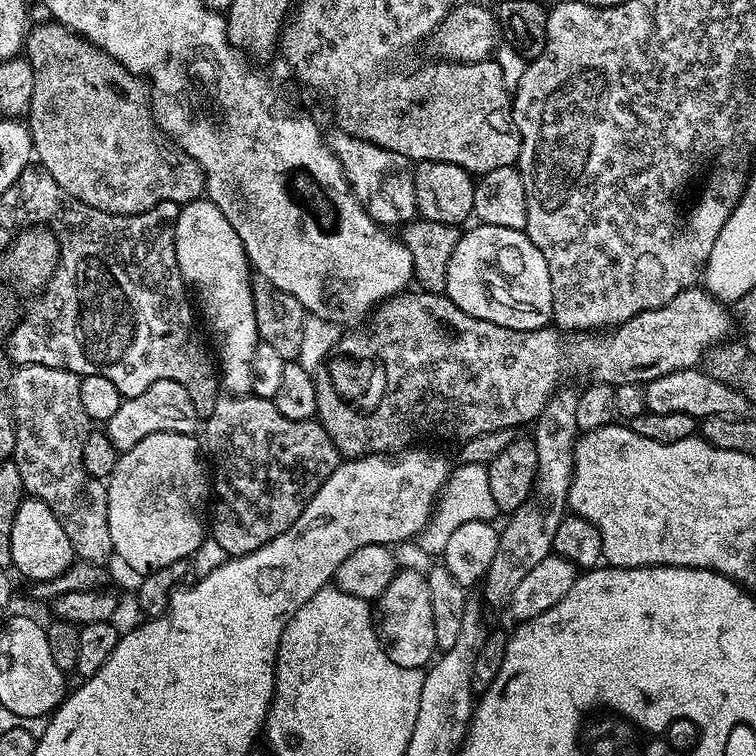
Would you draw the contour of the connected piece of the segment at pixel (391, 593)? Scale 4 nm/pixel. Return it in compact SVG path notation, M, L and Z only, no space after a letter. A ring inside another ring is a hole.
M412 568L397 571L390 586L380 595L378 635L385 652L398 666L424 670L431 665L438 649L434 638L434 606L430 606L430 586L423 571L415 572Z

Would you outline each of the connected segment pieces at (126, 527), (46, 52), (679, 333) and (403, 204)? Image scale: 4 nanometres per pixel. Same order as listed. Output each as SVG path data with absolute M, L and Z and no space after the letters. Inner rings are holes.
M159 432L158 434L150 434L142 439L132 449L125 451L123 455L116 461L116 468L112 471L112 475L108 477L106 483L108 485L108 525L110 526L110 542L112 543L112 551L128 568L133 568L139 574L147 574L154 570L162 570L162 566L170 566L170 562L178 562L179 560L188 560L200 548L204 536L206 540L206 512L204 516L204 503L206 505L210 500L210 476L206 471L206 464L202 458L202 444L195 435L187 432Z
M47 22L31 29L26 41L26 58L34 70L34 98L26 117L28 129L32 131L32 151L40 167L44 168L52 176L57 189L62 188L69 191L74 198L80 200L88 207L96 210L108 211L112 215L122 215L127 218L146 212L158 206L158 202L174 202L178 205L189 204L192 200L199 200L205 195L204 172L185 152L173 146L166 139L163 132L156 126L156 121L152 118L150 107L150 88L141 77L136 76L130 70L126 70L110 54L106 54L101 48L95 48L89 40L65 28L57 22Z
M693 286L674 294L670 302L661 308L646 310L634 318L630 318L625 324L604 331L593 330L591 332L573 332L565 334L555 327L549 326L539 328L533 332L526 330L510 330L506 326L494 326L494 322L486 322L482 318L474 318L460 309L455 302L449 300L447 295L437 294L435 292L426 292L423 290L405 290L398 296L387 297L375 309L376 325L372 328L372 333L363 340L360 336L345 335L337 344L335 352L324 361L324 367L315 373L316 381L316 416L319 424L325 428L326 434L333 440L334 446L337 447L339 455L344 458L355 458L357 456L375 456L377 454L399 454L409 446L415 445L419 436L437 436L440 440L448 440L451 436L457 436L457 441L463 442L474 438L478 434L486 434L490 430L502 430L503 428L519 429L520 424L531 425L542 414L542 410L550 402L552 395L561 387L560 379L563 378L564 372L571 368L577 368L584 376L592 376L593 381L603 382L617 386L619 384L636 384L643 386L648 384L654 378L662 378L671 372L695 368L708 355L710 349L715 348L718 344L723 344L729 339L728 331L734 328L734 316L731 311L728 312L721 301L715 300L703 286ZM384 328L393 328L396 333L393 334L392 340L384 336Z
M336 134L336 137L331 137L330 147L332 151L336 153L338 159L340 159L340 164L342 165L342 167L344 167L344 173L346 174L346 178L348 179L348 184L350 185L350 187L352 187L352 193L356 195L357 200L359 200L361 204L367 207L368 213L370 214L370 218L372 220L375 220L377 224L381 226L393 226L392 224L397 224L397 226L403 226L417 215L416 195L414 194L414 178L412 177L414 168L413 165L409 162L409 160L405 158L402 154L398 154L397 152L391 152L390 150L386 150L382 146L374 146L370 142L366 142L365 140L363 140L361 136L350 136L347 134Z

